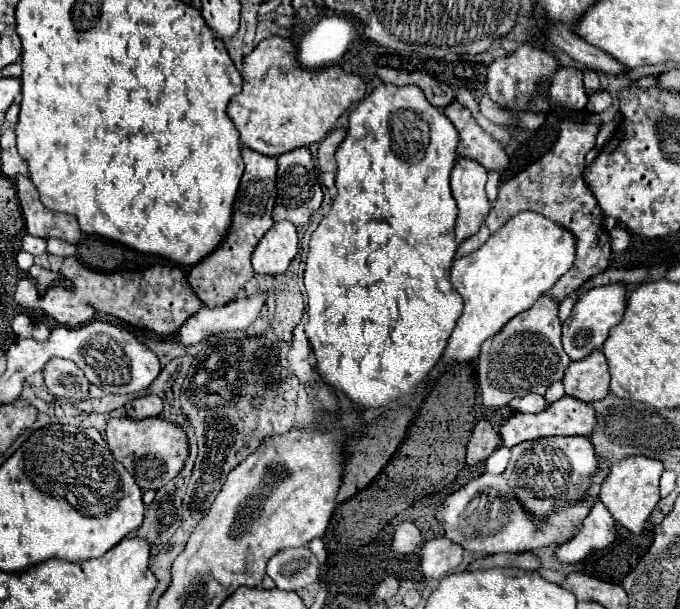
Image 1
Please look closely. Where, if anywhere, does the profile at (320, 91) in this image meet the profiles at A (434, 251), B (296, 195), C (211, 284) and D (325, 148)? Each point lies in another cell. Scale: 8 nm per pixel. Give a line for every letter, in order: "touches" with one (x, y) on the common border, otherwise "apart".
A: touches (363, 98)
B: touches (292, 149)
C: touches (258, 151)
D: touches (326, 135)

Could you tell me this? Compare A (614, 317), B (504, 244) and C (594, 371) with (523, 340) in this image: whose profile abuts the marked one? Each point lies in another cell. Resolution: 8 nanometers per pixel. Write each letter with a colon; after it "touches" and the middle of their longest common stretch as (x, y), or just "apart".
A: touches (562, 343)
B: touches (525, 310)
C: touches (565, 370)

